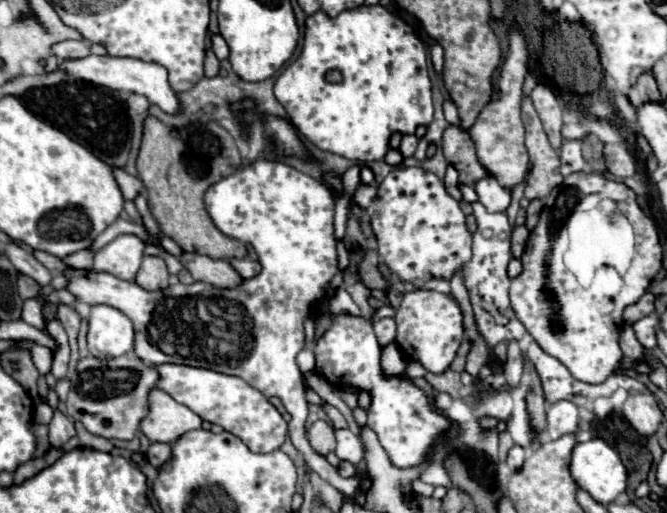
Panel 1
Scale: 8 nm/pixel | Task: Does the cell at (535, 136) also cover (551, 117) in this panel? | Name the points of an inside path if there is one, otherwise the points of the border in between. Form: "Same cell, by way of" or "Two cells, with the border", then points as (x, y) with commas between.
Two cells, with the border (529, 97), (542, 121), (550, 144), (559, 151)

